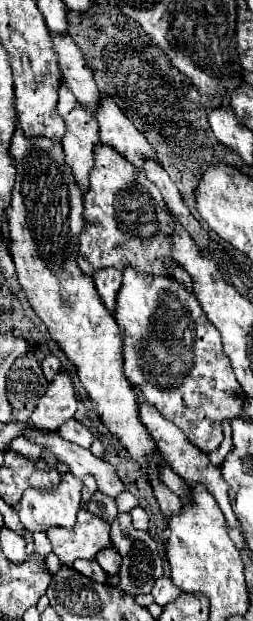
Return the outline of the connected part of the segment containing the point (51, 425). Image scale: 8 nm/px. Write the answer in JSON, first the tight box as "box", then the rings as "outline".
{"box":[32,370,76,432],"outline":[[[62,370],[54,382],[50,382],[46,394],[40,398],[32,412],[32,424],[46,432],[56,432],[62,424],[72,420],[76,412],[76,394],[70,376]]]}

